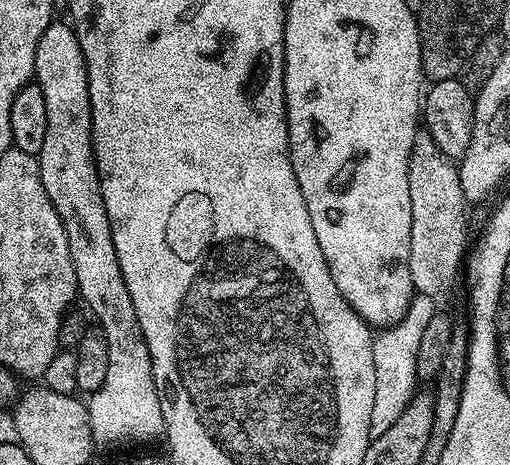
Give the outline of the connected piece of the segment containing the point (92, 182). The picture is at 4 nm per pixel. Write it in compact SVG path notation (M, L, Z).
M53 20L46 32L42 32L42 40L36 49L34 82L42 88L42 96L46 96L46 141L42 143L42 152L38 155L42 185L46 187L46 196L50 196L66 228L79 301L84 301L92 309L91 317L96 317L95 325L106 336L106 348L110 348L110 372L106 372L102 388L94 391L86 402L93 443L97 447L140 446L143 442L152 442L164 434L164 413L152 375L146 336L142 336L142 324L138 324L138 312L134 312L134 300L130 300L130 288L126 288L122 264L118 264L110 216L99 193L100 177L96 171L96 154L92 151L92 105L82 44L78 44L75 29L67 21L64 22Z

